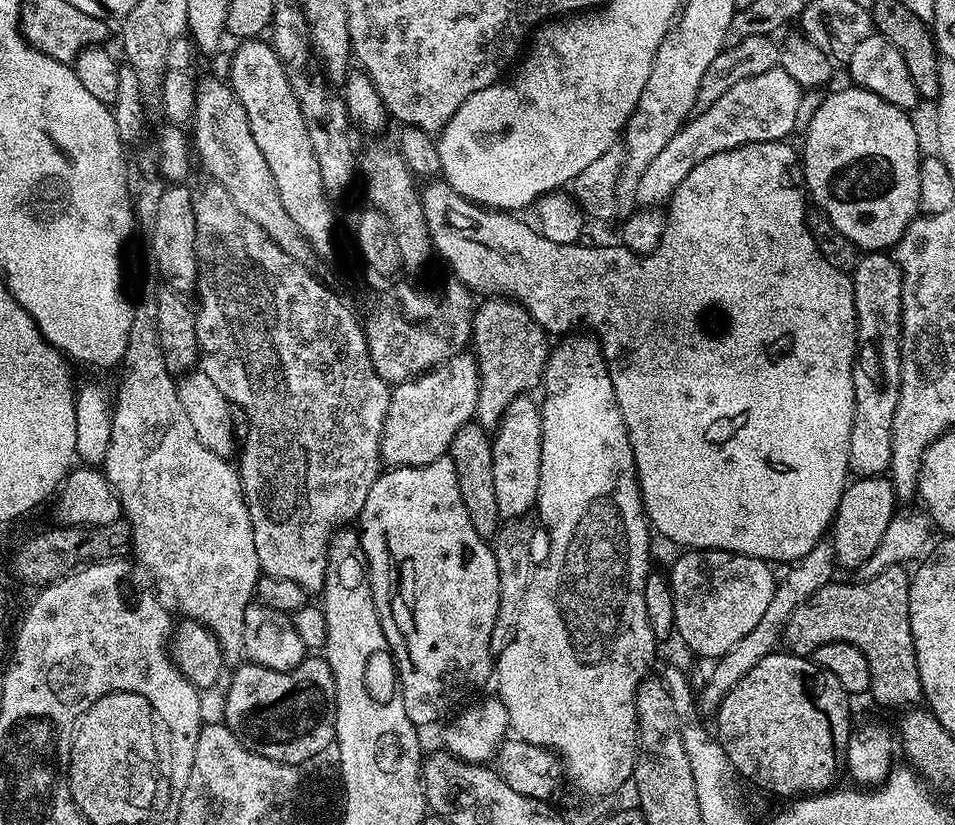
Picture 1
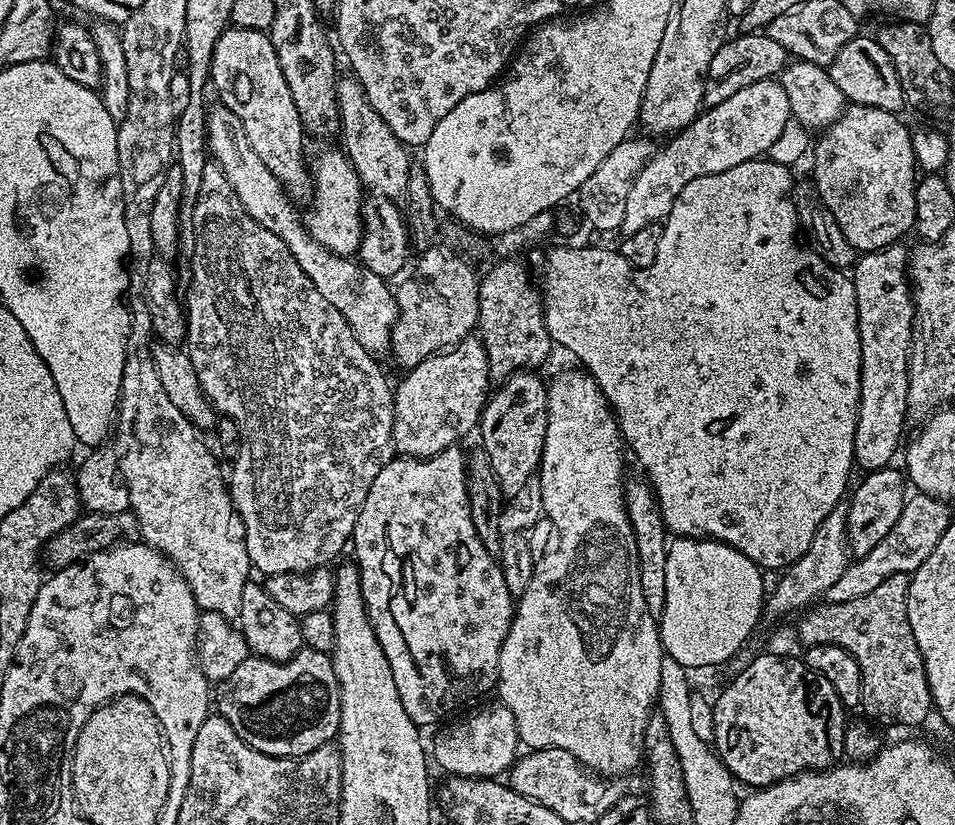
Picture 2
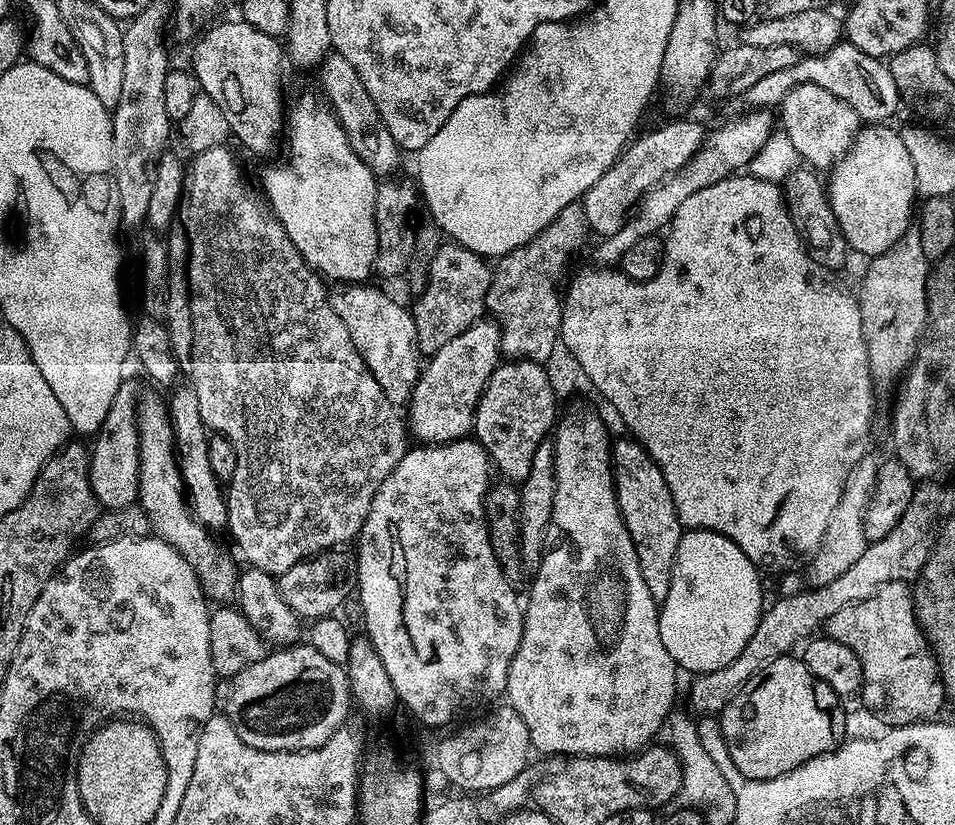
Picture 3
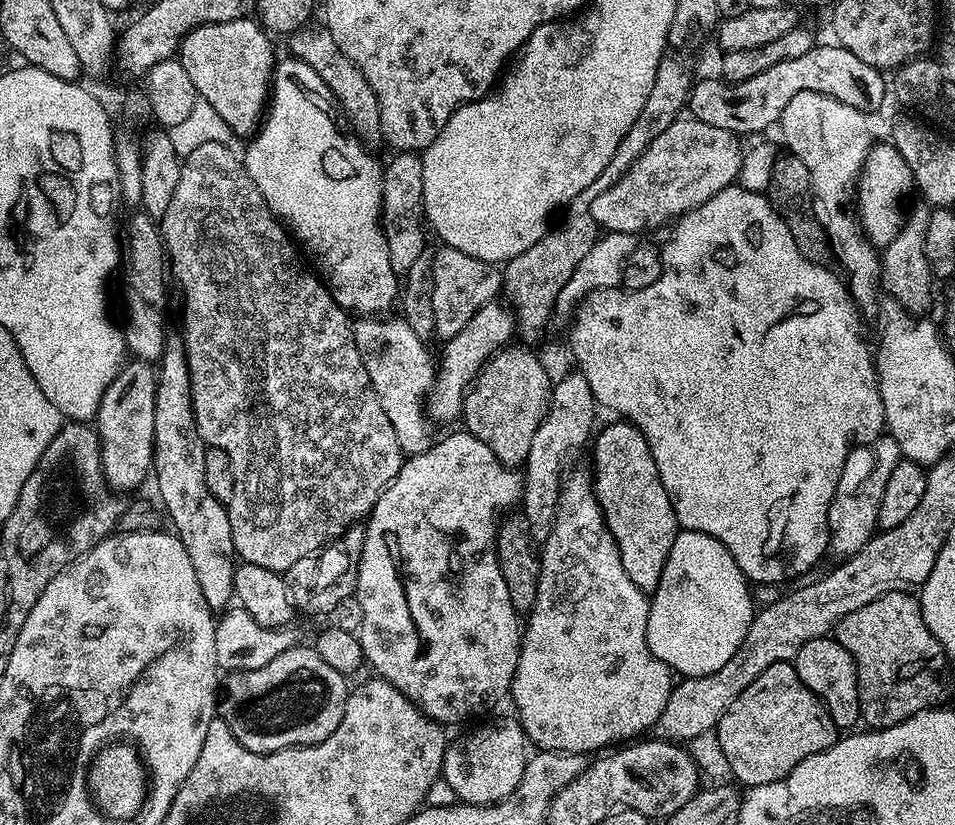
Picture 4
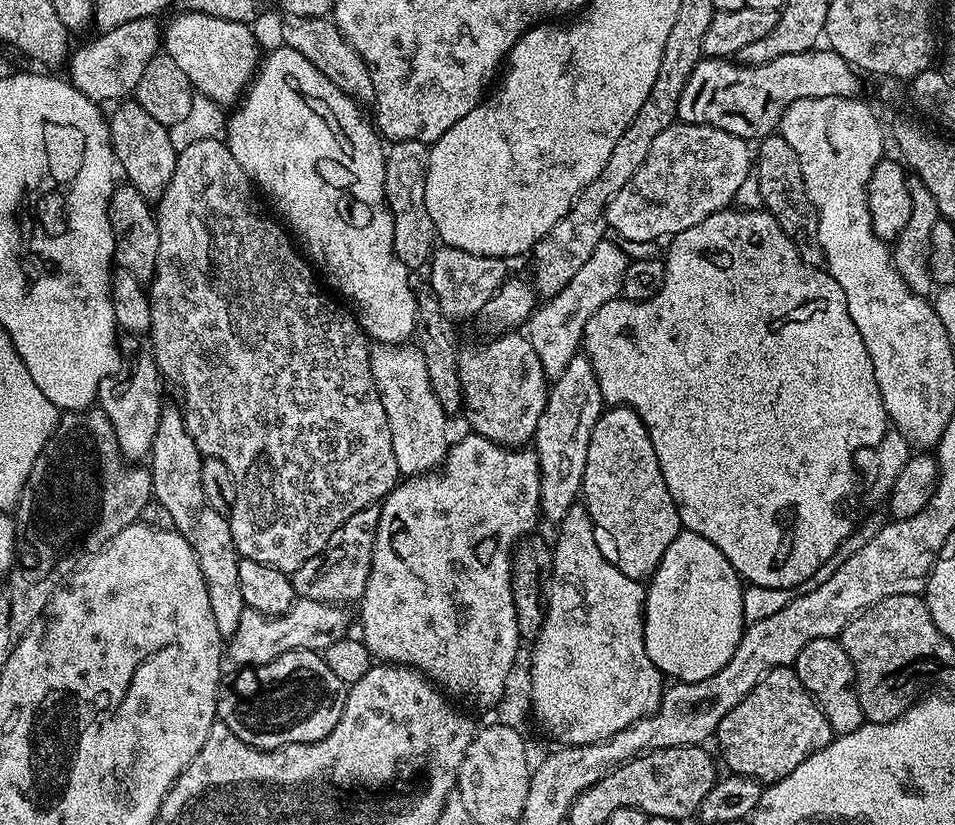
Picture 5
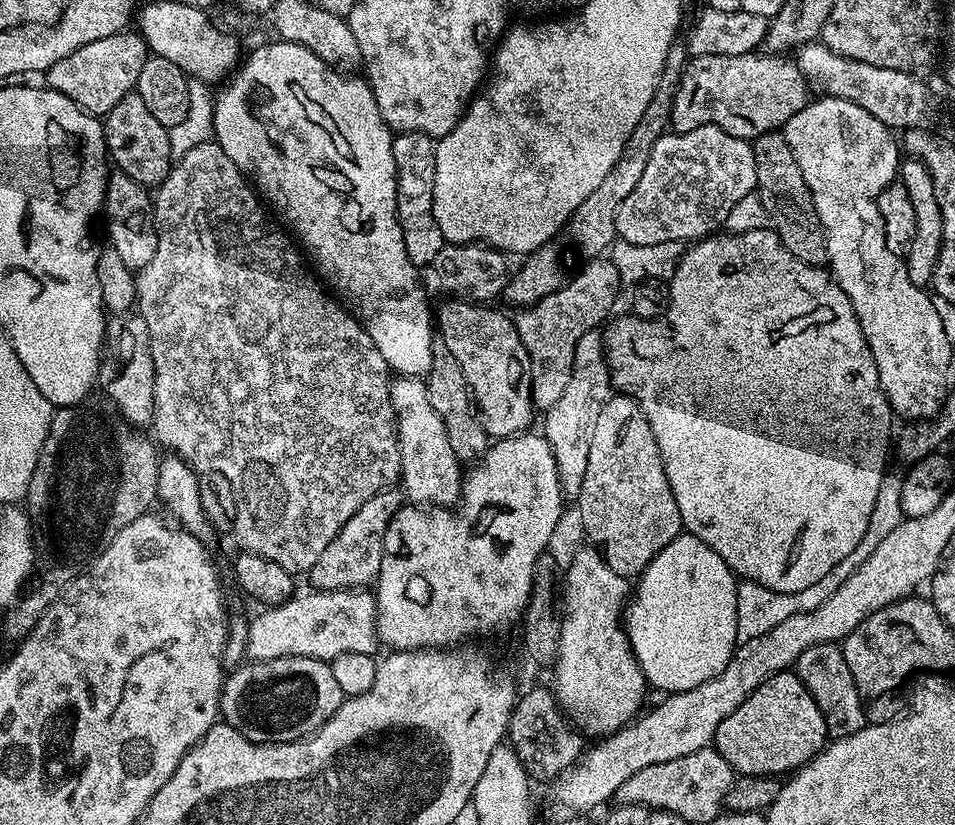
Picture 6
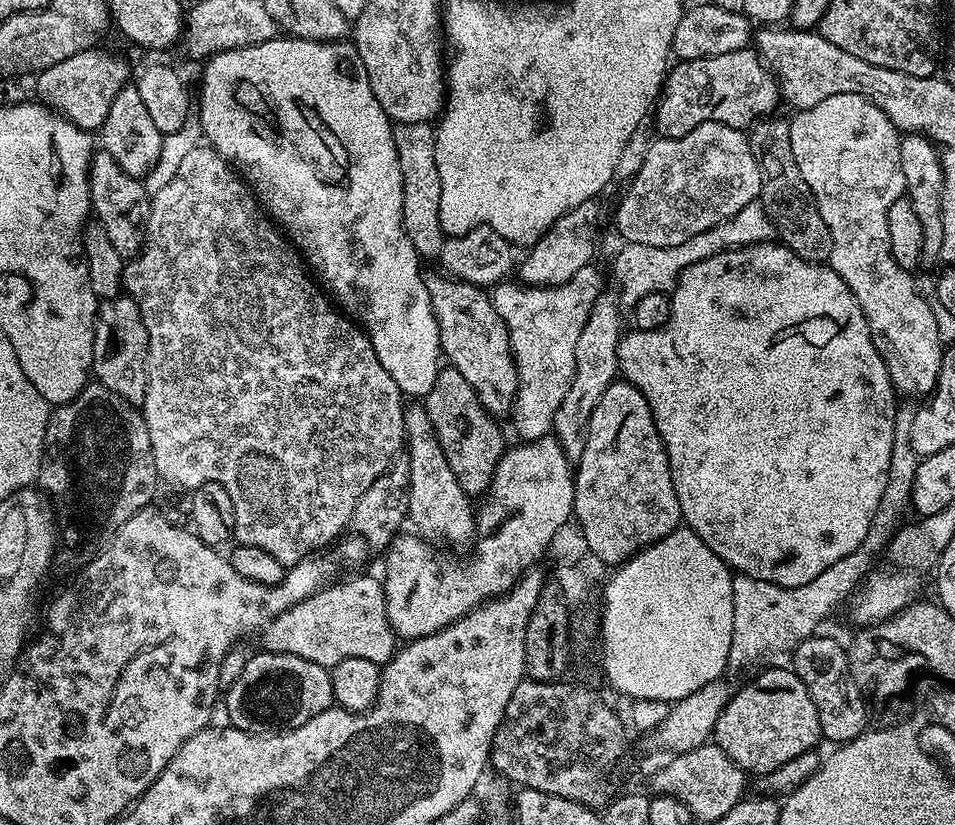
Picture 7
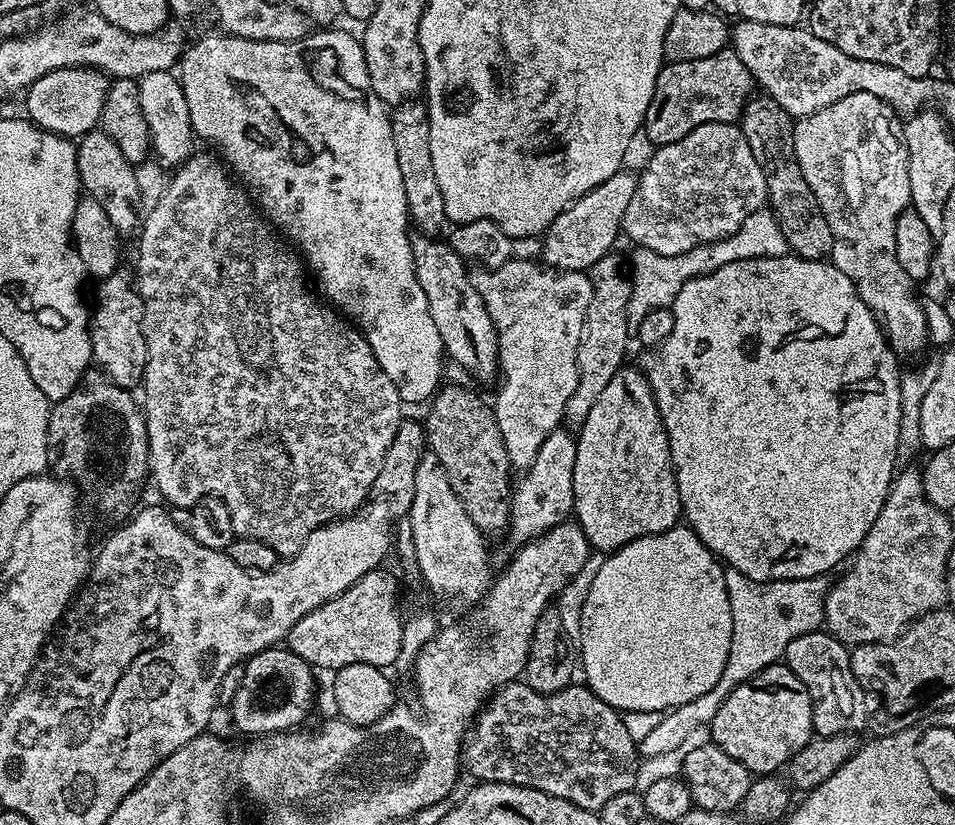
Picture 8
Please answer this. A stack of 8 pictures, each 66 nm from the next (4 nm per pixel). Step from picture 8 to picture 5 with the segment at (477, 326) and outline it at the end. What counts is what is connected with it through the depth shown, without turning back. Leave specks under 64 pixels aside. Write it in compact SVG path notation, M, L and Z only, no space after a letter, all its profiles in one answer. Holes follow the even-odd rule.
M519 331L496 334L485 344L463 345L459 354L460 383L464 386L462 416L468 419L469 429L495 444L527 445L536 435L542 410L546 410L550 387L527 335Z

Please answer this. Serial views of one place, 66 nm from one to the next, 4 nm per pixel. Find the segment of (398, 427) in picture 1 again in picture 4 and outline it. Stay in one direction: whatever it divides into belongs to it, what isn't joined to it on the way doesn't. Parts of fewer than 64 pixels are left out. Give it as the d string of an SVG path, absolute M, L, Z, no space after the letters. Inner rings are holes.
M493 302L482 306L482 310L478 310L478 314L474 314L474 318L470 318L470 322L466 322L466 326L454 334L454 338L446 341L443 345L444 353L438 356L436 378L432 381L432 389L428 391L426 401L426 411L437 425L461 419L464 396L475 382L476 375L482 371L490 357L501 348L509 347L516 335L516 313L507 303Z

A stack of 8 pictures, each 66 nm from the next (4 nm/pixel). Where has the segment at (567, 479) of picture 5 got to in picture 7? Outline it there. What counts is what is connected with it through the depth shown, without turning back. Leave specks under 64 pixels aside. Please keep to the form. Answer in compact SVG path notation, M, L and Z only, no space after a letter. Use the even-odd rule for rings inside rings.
M605 290L588 315L586 326L582 326L582 334L578 334L578 346L574 346L574 382L570 382L570 390L566 390L566 398L562 398L562 406L558 406L558 414L554 414L551 435L562 446L569 461L579 461L582 450L586 450L586 438L590 426L590 414L594 414L594 406L598 406L598 398L608 392L609 386L618 376L618 346L622 335L620 315L622 309L615 291Z

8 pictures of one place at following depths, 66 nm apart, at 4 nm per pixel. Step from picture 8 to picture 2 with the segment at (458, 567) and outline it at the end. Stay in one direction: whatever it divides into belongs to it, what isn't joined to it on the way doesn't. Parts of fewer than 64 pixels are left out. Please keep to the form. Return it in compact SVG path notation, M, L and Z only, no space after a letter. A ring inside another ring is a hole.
M218 104L215 107L207 113L207 151L226 174L243 209L260 226L266 226L270 234L278 234L278 238L286 242L286 250L294 254L294 262L302 266L306 278L314 282L318 294L322 294L322 298L326 298L326 302L330 302L330 306L334 306L334 310L338 310L338 314L346 318L350 330L354 330L354 338L362 342L364 349L373 354L387 353L392 346L392 328L398 315L393 289L388 289L389 281L374 274L374 270L355 259L335 256L333 252L321 247L308 232L302 216L296 213L296 208L292 205L295 203L284 185L278 182L278 178L274 178L274 174L270 174L270 170L266 170L262 158L251 150L238 116L224 105Z

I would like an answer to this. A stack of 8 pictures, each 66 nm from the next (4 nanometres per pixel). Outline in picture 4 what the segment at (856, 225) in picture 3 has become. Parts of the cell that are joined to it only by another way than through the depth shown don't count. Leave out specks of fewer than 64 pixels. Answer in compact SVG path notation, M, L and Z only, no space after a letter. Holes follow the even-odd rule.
M890 142L873 143L868 149L864 167L860 169L860 179L856 182L854 211L860 221L860 228L864 231L864 237L877 249L882 250L890 242L894 242L898 230L904 225L904 195L908 191L911 193L913 188L906 158L902 158L902 154L898 154L898 150Z

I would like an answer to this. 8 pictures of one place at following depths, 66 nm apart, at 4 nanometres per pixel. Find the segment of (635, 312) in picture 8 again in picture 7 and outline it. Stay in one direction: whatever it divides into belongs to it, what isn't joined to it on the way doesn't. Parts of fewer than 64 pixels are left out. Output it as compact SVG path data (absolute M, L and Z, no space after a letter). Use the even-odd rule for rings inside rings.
M757 202L742 206L742 210L738 210L738 214L730 219L702 234L694 234L694 238L686 238L686 242L681 242L678 246L659 248L621 243L621 248L616 252L616 261L612 264L612 272L616 275L618 303L621 309L634 309L642 298L646 298L646 294L671 293L685 268L694 266L694 262L702 262L719 252L728 252L731 248L745 248L747 244L767 244L775 236L776 227L770 222L763 206Z

